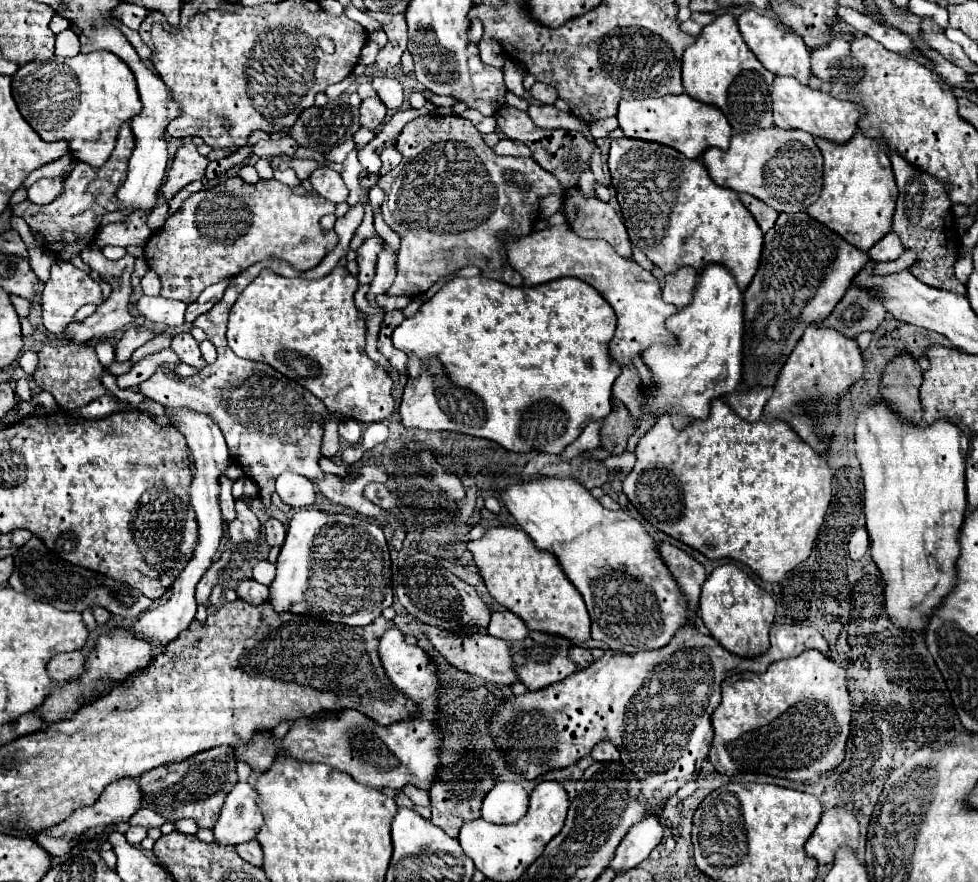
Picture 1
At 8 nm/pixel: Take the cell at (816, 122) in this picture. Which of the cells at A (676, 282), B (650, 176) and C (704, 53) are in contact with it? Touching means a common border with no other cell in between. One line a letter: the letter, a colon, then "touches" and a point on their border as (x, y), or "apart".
A: apart
B: apart
C: touches (772, 101)

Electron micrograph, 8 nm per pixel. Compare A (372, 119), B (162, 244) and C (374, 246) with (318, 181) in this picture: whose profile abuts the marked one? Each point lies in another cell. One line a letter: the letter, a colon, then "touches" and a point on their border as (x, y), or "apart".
A: apart
B: touches (325, 198)
C: apart

